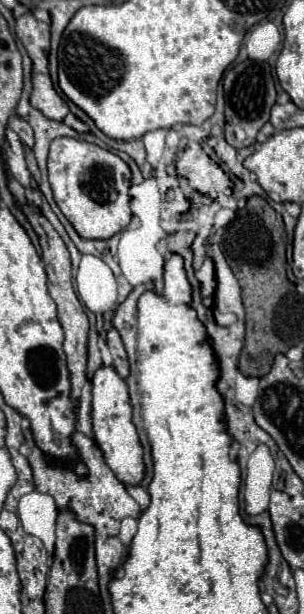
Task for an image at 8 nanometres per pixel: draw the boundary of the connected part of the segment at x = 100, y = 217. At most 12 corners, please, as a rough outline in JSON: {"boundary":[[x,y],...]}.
{"boundary":[[71,137],[51,141],[55,203],[81,237],[129,225],[131,171]]}

